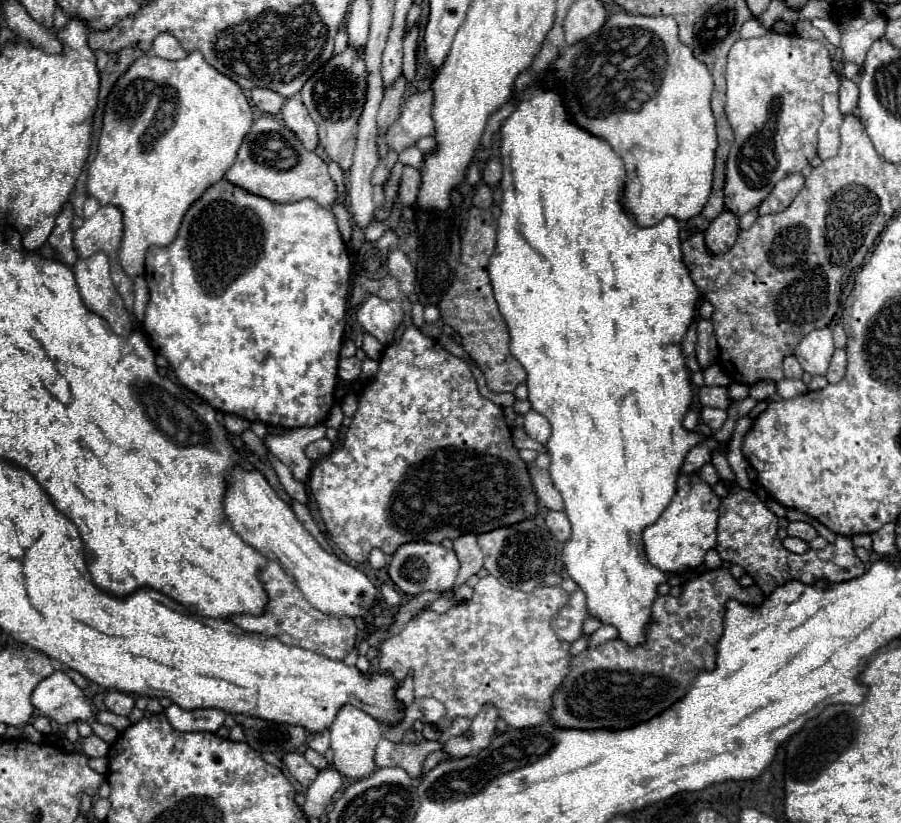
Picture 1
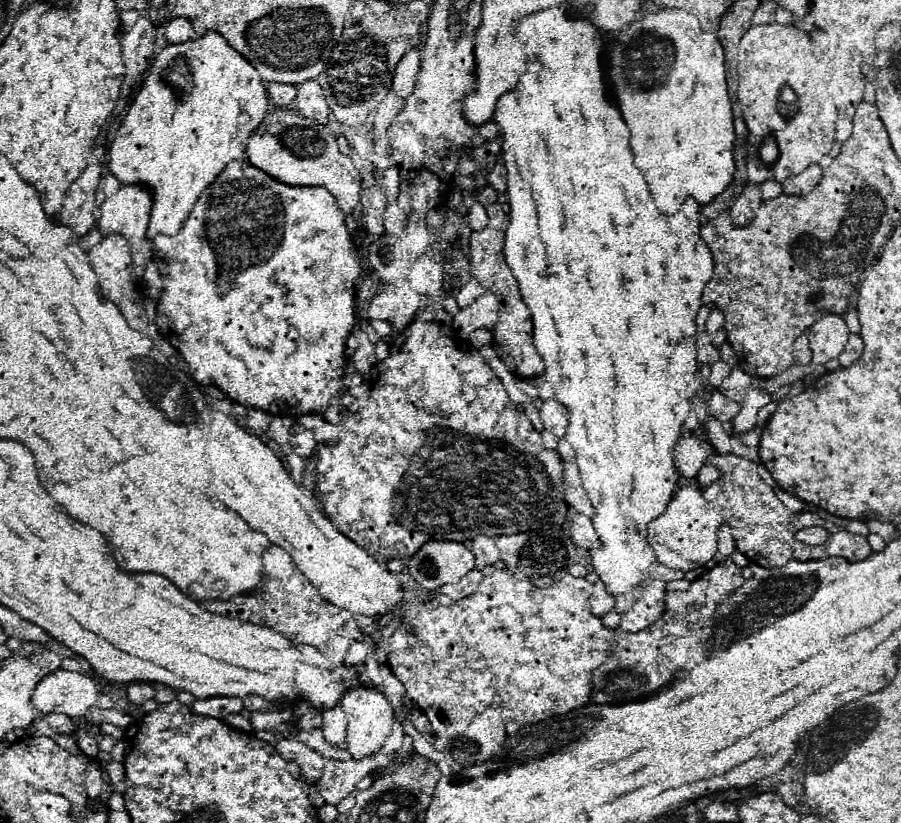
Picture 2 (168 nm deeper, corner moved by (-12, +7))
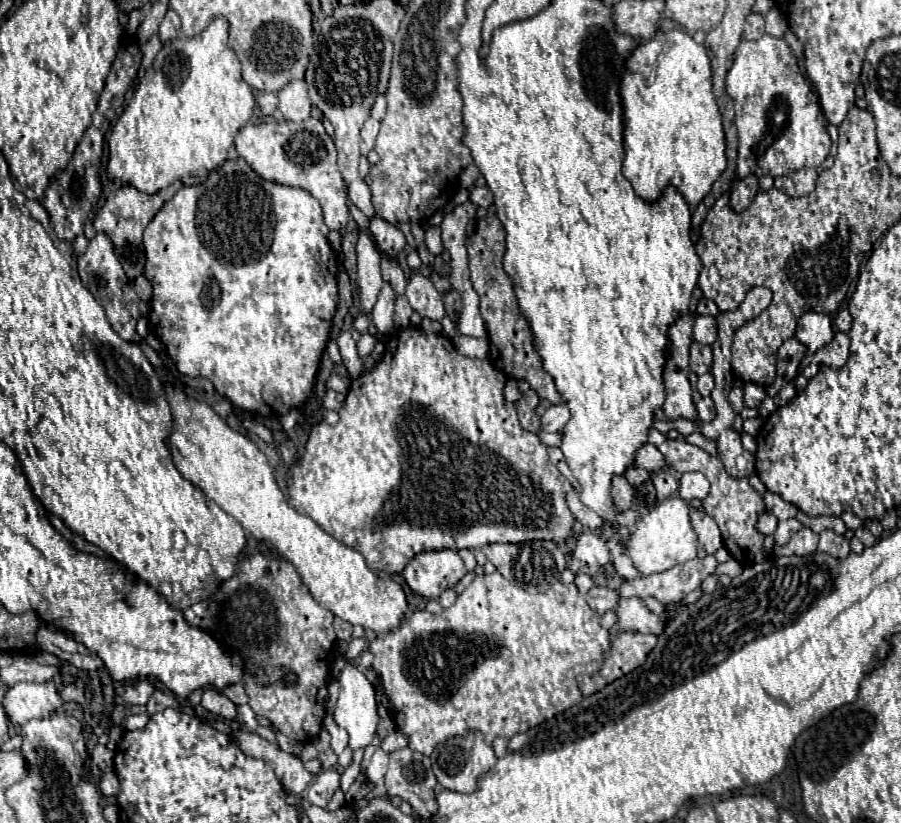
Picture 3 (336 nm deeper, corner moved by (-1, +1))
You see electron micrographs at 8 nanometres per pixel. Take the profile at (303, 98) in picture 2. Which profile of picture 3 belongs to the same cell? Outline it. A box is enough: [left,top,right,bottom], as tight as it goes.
[279,81,311,121]

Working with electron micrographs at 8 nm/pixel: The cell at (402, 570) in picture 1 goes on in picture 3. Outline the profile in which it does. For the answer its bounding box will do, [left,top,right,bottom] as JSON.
[403,549,465,599]

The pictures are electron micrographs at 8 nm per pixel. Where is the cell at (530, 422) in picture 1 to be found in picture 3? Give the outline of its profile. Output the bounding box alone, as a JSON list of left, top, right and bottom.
[541,403,571,433]

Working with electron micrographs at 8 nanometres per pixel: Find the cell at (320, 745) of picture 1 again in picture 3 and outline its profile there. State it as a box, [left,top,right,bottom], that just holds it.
[325,715,349,755]

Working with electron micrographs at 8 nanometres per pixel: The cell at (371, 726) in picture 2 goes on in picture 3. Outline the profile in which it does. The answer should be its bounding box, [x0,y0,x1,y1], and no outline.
[333,663,379,751]

